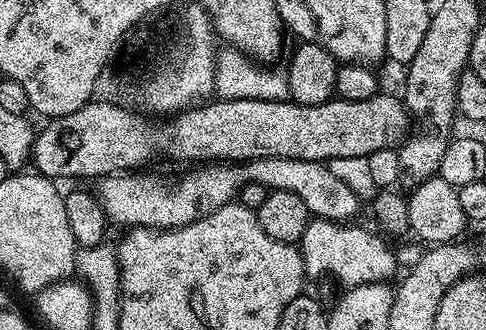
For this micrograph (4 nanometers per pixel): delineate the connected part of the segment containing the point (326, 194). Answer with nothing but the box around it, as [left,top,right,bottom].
[97,156,361,230]

